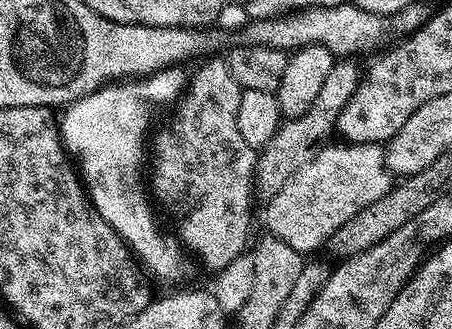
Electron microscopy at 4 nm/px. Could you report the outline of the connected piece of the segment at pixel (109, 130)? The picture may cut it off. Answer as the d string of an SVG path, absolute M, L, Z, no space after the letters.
M170 67L168 69L158 69L155 73L150 73L147 77L138 77L136 79L126 79L120 83L110 83L101 86L93 93L83 95L78 101L71 101L68 105L64 106L62 117L59 117L59 136L62 145L65 146L66 154L71 155L72 160L75 162L76 168L79 170L79 176L84 184L85 192L88 196L89 202L93 204L93 209L97 212L106 223L117 232L121 238L124 239L125 244L129 247L129 252L133 254L134 258L139 262L142 270L150 278L154 277L157 281L181 281L189 273L189 261L191 262L190 254L187 252L184 245L176 236L170 235L168 237L165 233L160 233L157 230L157 217L153 214L155 210L154 202L151 200L150 194L147 192L147 185L141 182L141 164L146 164L147 161L147 138L150 136L151 128L149 124L153 121L153 108L156 105L169 105L180 102L185 90L187 88L187 73L181 70L181 67Z

